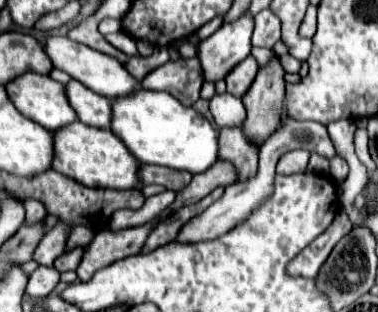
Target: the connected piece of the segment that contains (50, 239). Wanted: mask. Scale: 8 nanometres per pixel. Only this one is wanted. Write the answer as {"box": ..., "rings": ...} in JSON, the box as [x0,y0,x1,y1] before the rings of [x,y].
{"box":[33,223,67,265],"rings":[[[63,223],[55,225],[37,245],[35,253],[33,253],[33,261],[39,265],[53,265],[55,257],[59,257],[65,249],[65,239],[67,239],[67,227]]]}

